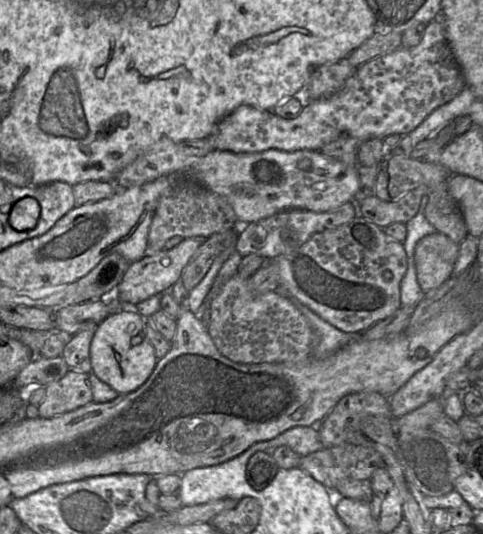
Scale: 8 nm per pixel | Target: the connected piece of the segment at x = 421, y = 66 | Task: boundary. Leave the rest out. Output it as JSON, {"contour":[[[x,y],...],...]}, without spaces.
{"contour":[[[436,18],[427,25],[417,46],[400,46],[360,65],[340,90],[328,97],[305,102],[297,117],[285,119],[272,110],[241,105],[220,120],[207,139],[214,149],[258,153],[269,149],[320,151],[341,135],[354,137],[360,142],[383,140],[391,134],[404,136],[465,87],[464,76],[448,43],[443,21]]]}

